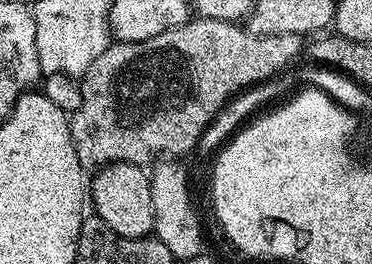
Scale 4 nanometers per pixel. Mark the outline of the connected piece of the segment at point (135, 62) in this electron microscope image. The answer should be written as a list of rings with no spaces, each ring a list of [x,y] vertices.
[[[192,17],[184,25],[176,29],[168,29],[160,33],[160,37],[152,37],[143,43],[120,43],[111,42],[110,46],[88,65],[88,69],[80,76],[82,84],[82,100],[80,109],[76,109],[73,115],[69,116],[70,136],[76,149],[76,157],[82,162],[83,168],[99,169],[106,166],[107,163],[137,163],[146,165],[153,155],[162,155],[158,157],[172,157],[168,155],[186,155],[195,150],[198,145],[198,139],[204,133],[204,129],[220,114],[222,107],[229,103],[239,92],[246,88],[254,87],[266,79],[273,79],[279,73],[285,72],[286,66],[304,51],[304,39],[301,35],[253,35],[251,31],[243,29],[237,22],[229,23],[219,19],[204,19],[201,17]]]

